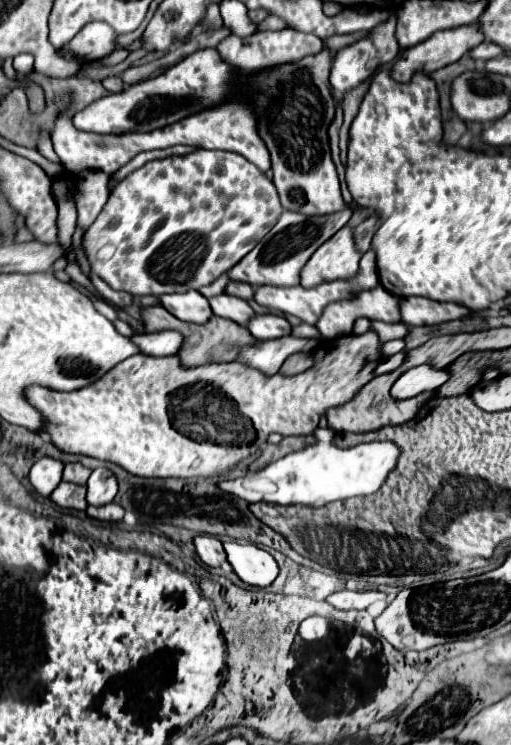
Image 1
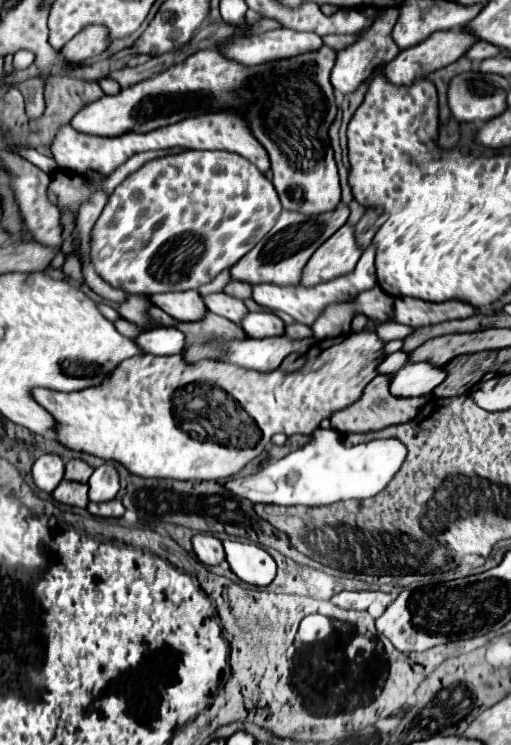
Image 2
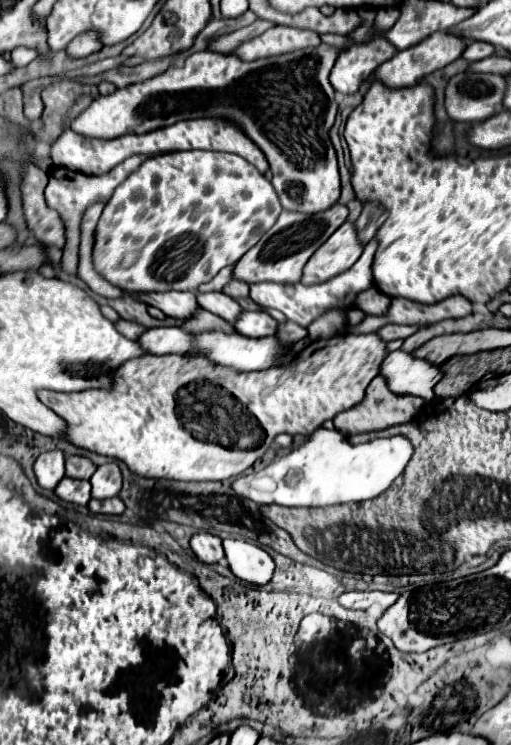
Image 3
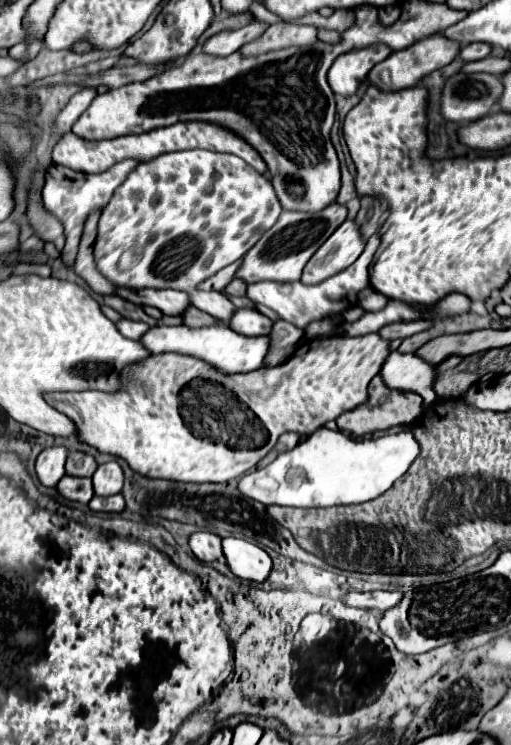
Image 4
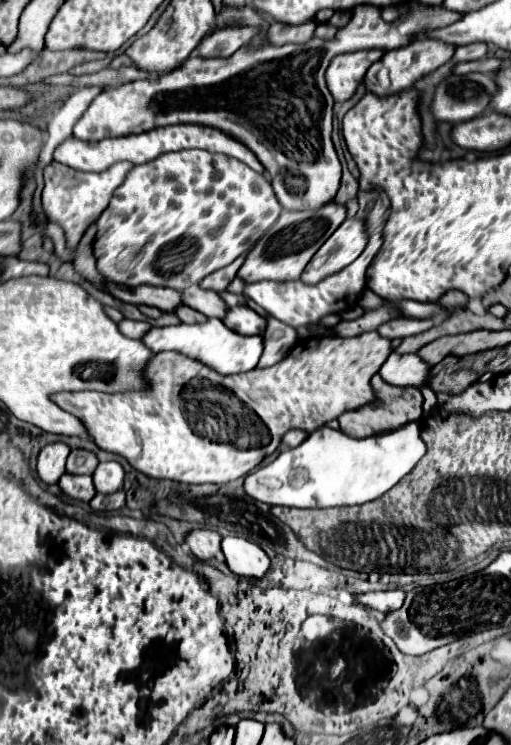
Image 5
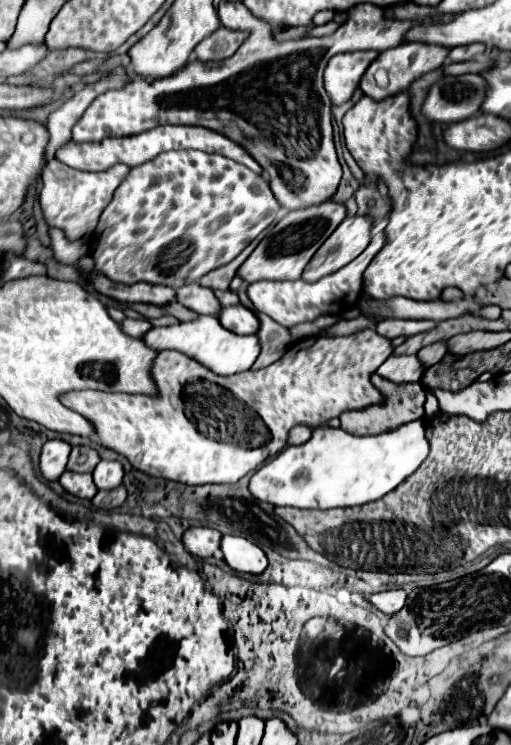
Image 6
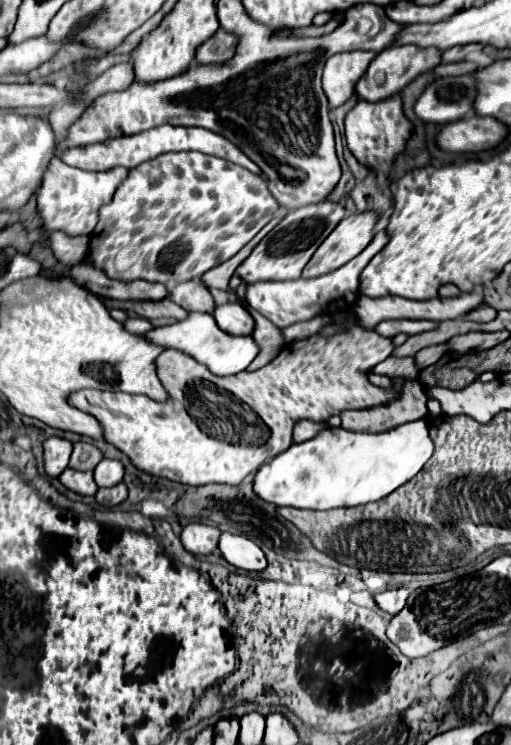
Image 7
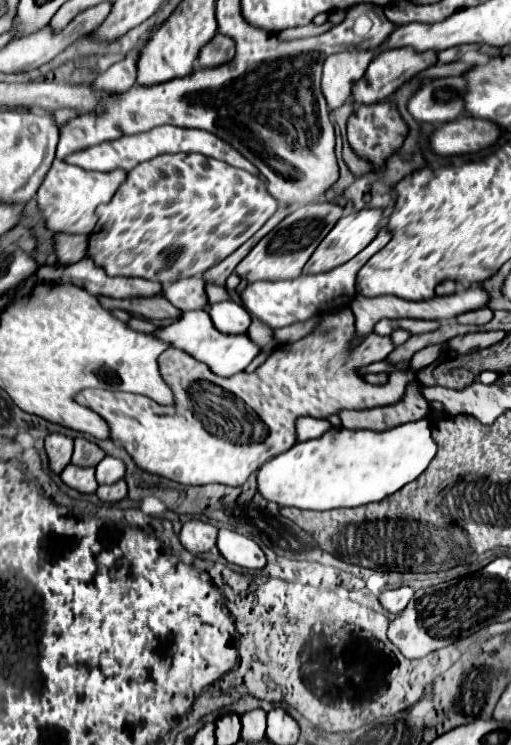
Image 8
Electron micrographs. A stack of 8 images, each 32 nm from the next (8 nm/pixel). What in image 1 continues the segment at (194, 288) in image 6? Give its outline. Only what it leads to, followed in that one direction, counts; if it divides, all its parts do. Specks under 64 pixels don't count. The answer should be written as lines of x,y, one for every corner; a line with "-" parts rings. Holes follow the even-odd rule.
230,294
214,296
214,298
210,298
210,304
212,304
212,310
216,316
228,318
228,320
242,324
242,326
246,326
248,320
254,316
254,310
246,300
230,296

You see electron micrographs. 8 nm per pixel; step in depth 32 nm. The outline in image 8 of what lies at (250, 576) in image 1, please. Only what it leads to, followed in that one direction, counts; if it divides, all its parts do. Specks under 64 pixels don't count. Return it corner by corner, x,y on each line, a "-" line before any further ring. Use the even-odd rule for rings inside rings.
220,530
218,534
218,550
220,554
230,562
240,568
248,570
262,570
266,566
266,556
260,550
260,546
232,530

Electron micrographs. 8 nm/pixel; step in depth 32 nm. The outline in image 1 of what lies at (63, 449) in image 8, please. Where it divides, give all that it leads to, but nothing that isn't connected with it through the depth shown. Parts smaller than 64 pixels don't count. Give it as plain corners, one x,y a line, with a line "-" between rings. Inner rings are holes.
40,458
40,460
32,466
32,470
30,470
30,474
28,474
32,488
34,488
40,496
44,496
44,498
50,496
52,490
54,490
54,488
60,484
60,480
62,480
62,468
64,468
64,464
62,464
60,460

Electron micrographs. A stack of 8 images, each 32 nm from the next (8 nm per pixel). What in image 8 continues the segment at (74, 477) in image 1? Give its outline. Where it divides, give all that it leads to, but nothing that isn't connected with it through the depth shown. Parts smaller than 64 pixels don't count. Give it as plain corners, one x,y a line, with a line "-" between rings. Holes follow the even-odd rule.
76,438
70,464
80,466
80,468
88,468
88,466
96,466
104,456
106,456
104,450
100,450
94,442
88,442
84,438

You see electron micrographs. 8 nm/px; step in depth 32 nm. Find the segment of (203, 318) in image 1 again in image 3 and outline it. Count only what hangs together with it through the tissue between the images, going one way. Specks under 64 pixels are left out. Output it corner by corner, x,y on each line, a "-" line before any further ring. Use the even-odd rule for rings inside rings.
150,292
150,294
132,294
134,298
160,308
166,316
178,318
178,320
188,320
192,318
198,310
200,304
196,300
194,292

